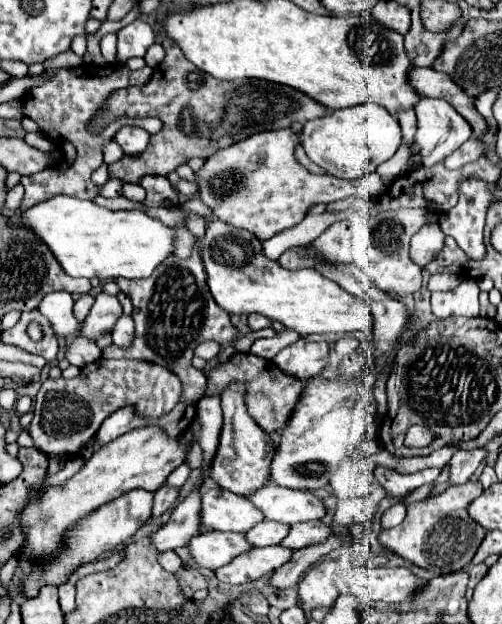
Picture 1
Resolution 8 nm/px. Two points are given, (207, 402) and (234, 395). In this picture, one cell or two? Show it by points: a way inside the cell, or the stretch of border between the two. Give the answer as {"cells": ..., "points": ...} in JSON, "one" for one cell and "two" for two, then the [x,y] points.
{"cells":"two","points":[[208,473],[211,469],[212,461],[215,460],[216,451],[219,447],[220,435],[223,429],[223,411],[221,408],[221,397]]}

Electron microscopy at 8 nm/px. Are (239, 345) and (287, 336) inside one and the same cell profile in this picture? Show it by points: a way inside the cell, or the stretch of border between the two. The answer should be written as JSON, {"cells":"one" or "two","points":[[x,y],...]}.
{"cells":"two","points":[[249,353],[250,347],[254,342],[261,338],[273,337],[274,333]]}

